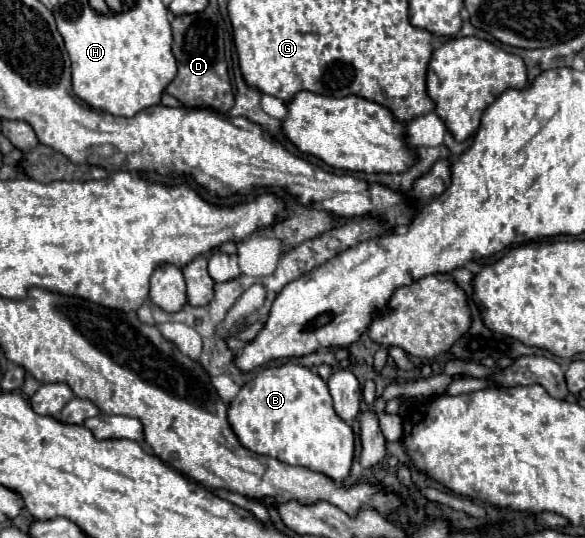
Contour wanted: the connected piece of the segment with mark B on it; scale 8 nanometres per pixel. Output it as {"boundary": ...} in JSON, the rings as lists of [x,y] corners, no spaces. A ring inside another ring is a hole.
{"boundary":[[[289,362],[283,366],[265,368],[253,380],[249,380],[239,390],[239,394],[231,400],[229,424],[231,424],[233,432],[237,434],[239,442],[251,452],[277,458],[291,466],[305,466],[309,470],[315,470],[315,472],[321,472],[321,474],[333,478],[335,482],[343,482],[349,476],[351,462],[353,462],[353,450],[355,450],[353,430],[349,424],[341,422],[341,418],[337,418],[327,384],[321,380],[319,374],[315,374],[307,366]]]}

